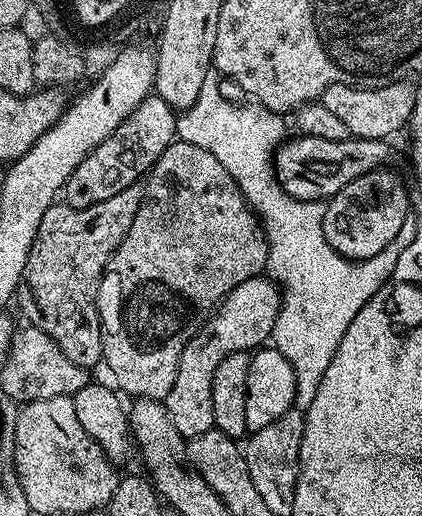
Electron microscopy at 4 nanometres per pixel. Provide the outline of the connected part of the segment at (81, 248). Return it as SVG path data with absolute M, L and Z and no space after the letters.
M137 183L126 187L102 203L94 203L85 209L76 209L67 203L50 206L38 226L24 274L21 275L18 302L28 316L29 326L46 331L66 355L74 359L86 371L101 364L104 346L100 343L100 312L96 310L96 296L100 286L101 270L96 270L96 253L92 248L96 241L88 237L84 229L100 229L100 257L106 263L114 251L126 239L134 215L144 198L144 185Z

